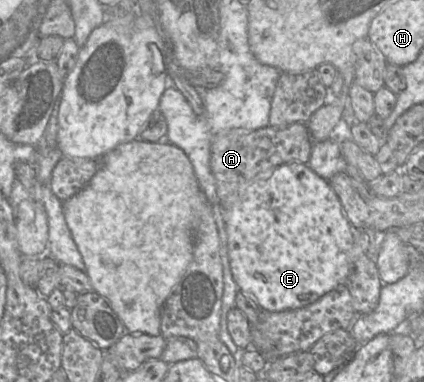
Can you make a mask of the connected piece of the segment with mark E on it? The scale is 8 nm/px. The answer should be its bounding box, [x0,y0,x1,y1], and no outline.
[225,163,354,312]

